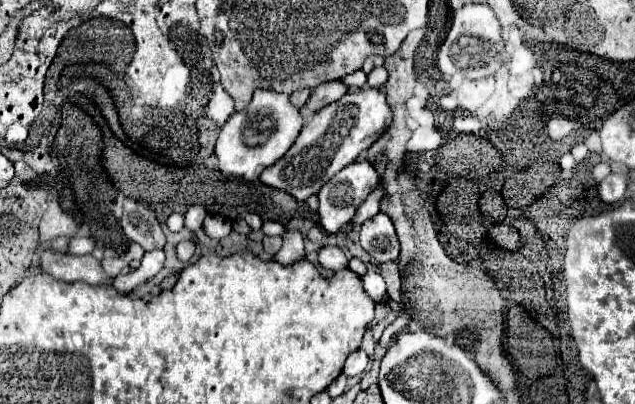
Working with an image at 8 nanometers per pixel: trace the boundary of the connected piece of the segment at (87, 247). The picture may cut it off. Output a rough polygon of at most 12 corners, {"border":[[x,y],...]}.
{"border":[[72,238],[68,252],[82,256],[94,250],[92,238]]}

